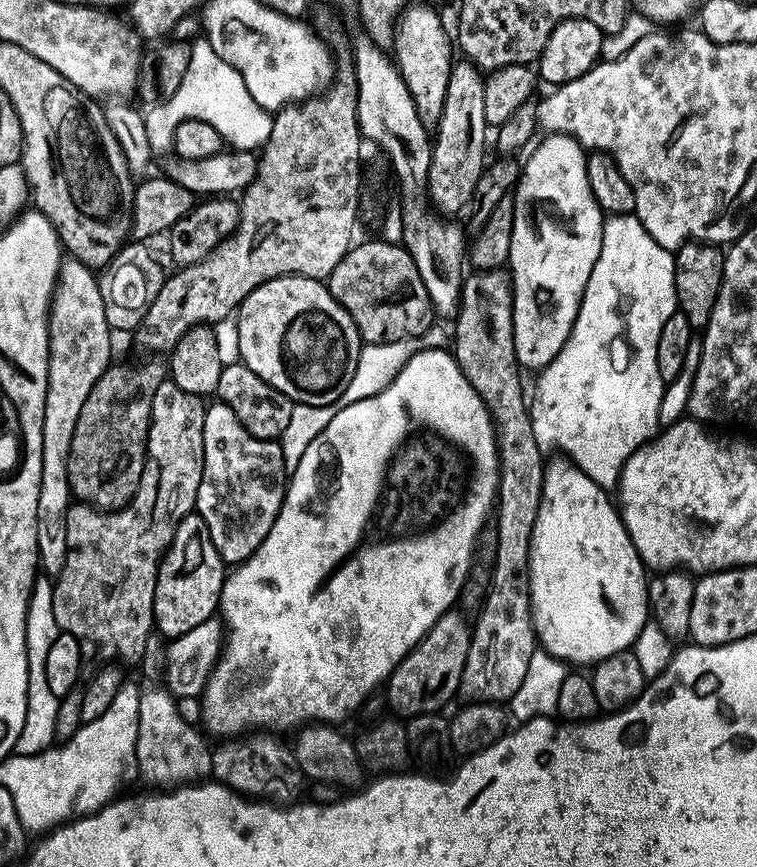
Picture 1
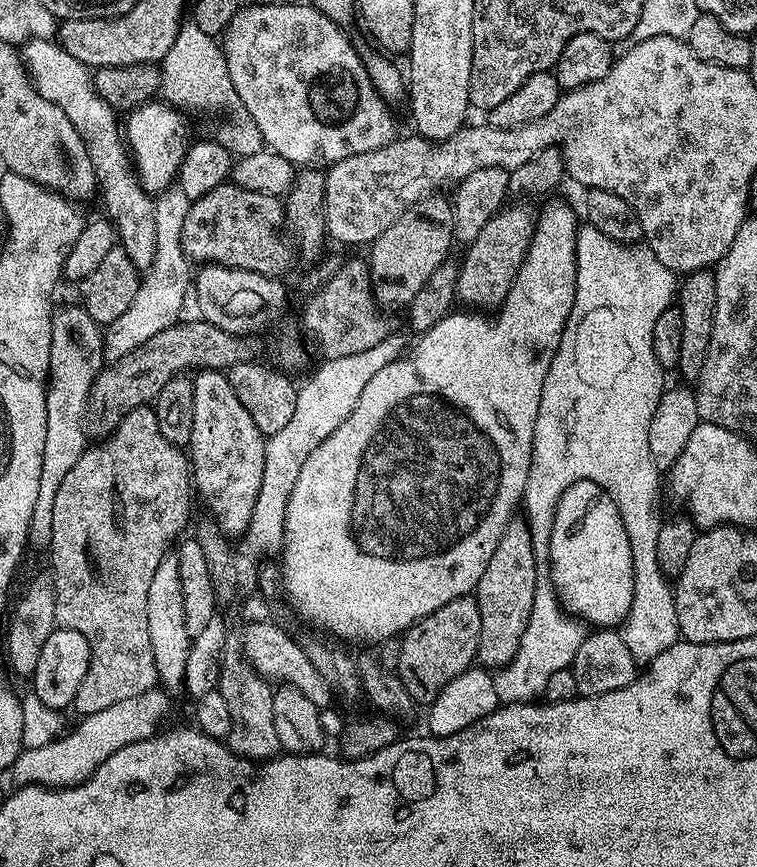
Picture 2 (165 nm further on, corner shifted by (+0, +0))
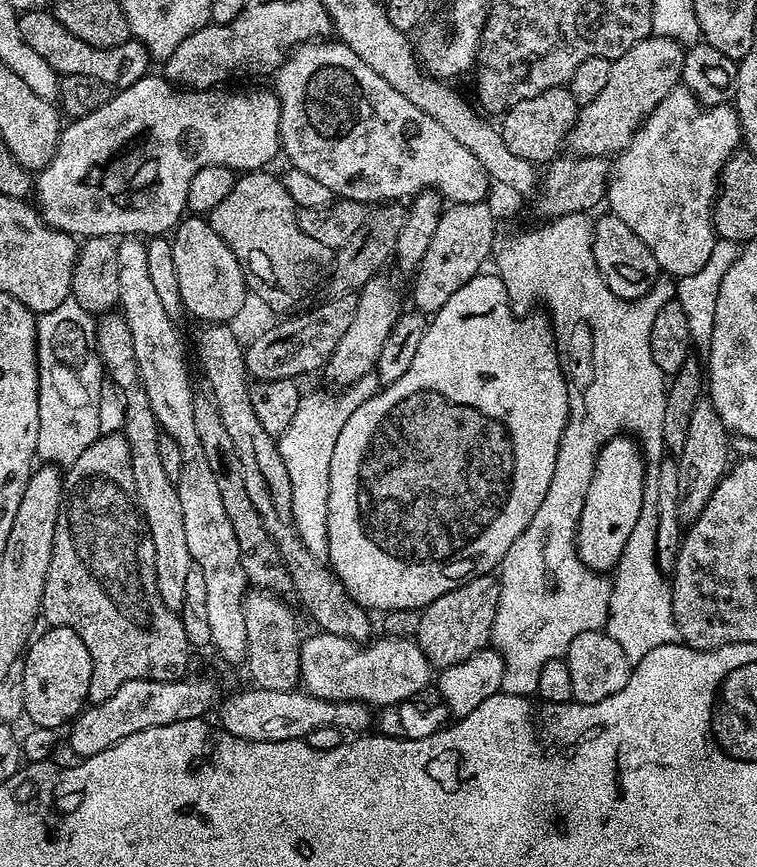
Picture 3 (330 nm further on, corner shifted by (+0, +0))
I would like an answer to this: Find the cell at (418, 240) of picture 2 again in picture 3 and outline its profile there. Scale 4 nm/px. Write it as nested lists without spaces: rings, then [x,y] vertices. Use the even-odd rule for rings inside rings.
[[[386,274],[370,278],[370,282],[366,282],[366,286],[362,286],[356,296],[354,319],[330,354],[326,365],[329,378],[336,384],[344,384],[340,386],[348,386],[360,377],[369,375],[375,369],[378,354],[386,343],[386,338],[390,337],[391,328],[399,321],[401,313],[400,292],[392,285],[391,278]]]

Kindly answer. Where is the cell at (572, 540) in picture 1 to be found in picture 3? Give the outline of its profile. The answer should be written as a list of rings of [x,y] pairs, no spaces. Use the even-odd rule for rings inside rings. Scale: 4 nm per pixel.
[[[623,435],[612,437],[596,459],[596,469],[590,478],[590,490],[586,490],[586,498],[582,502],[582,514],[578,518],[576,531],[576,556],[593,574],[604,574],[600,572],[608,571],[611,573],[624,557],[626,542],[630,534],[634,534],[634,522],[638,522],[638,514],[642,514],[646,487],[644,467],[646,461],[637,441]]]

